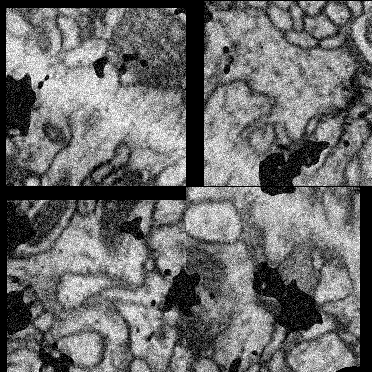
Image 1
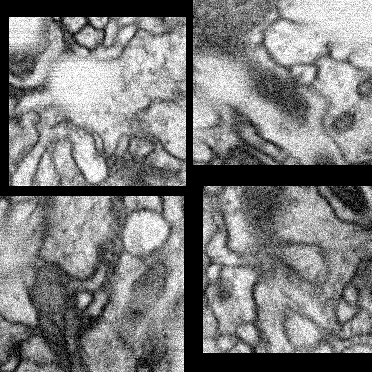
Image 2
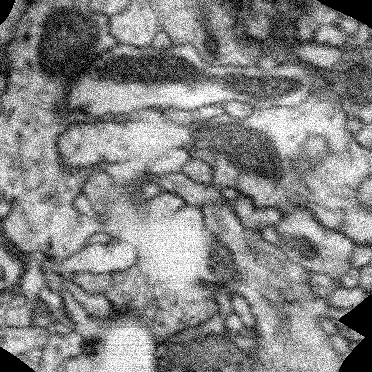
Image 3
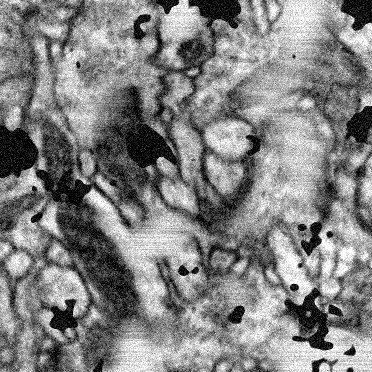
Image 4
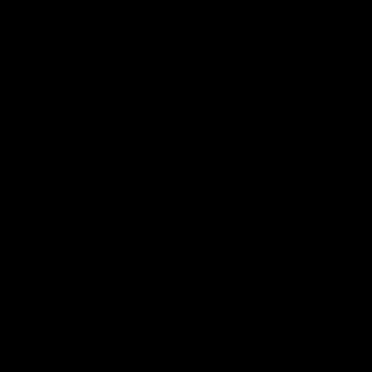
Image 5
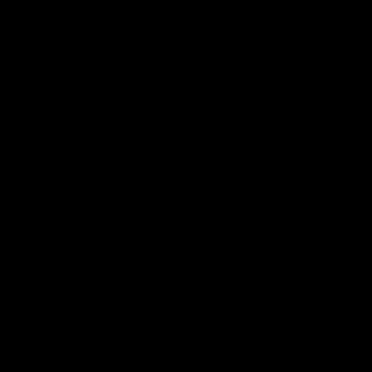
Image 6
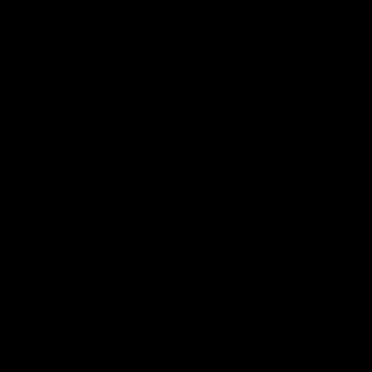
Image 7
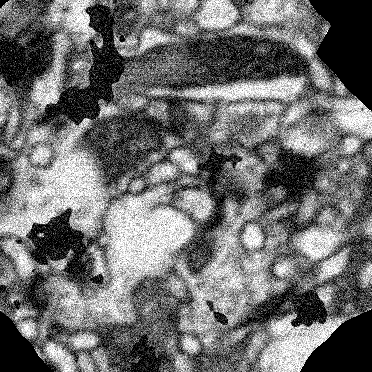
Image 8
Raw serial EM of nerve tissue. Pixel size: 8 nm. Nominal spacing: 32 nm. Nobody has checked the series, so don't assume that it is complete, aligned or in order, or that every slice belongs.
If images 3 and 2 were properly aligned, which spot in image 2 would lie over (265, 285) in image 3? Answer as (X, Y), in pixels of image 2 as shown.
(148, 339)

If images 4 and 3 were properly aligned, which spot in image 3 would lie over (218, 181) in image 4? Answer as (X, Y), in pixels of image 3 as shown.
(164, 200)

